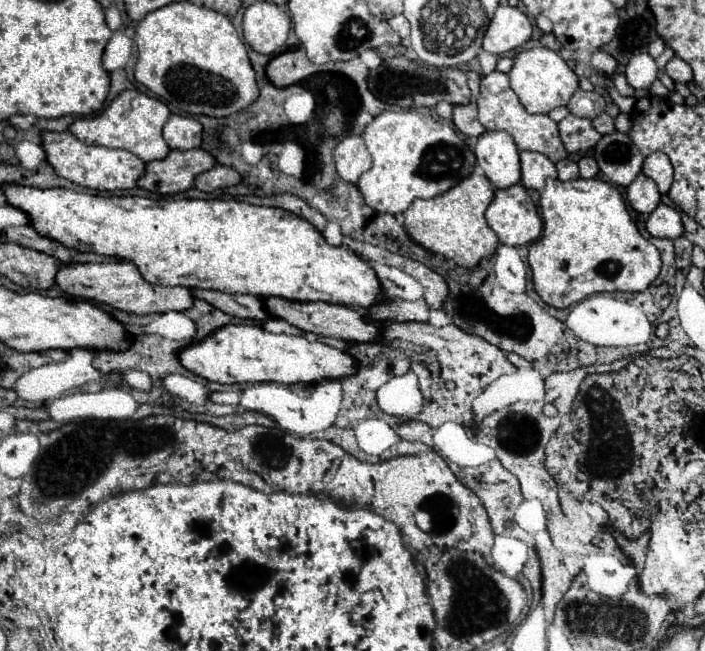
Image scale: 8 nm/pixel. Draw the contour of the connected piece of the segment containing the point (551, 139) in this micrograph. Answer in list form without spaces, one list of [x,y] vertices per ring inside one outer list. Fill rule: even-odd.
[[[492,71],[490,75],[482,77],[480,95],[478,95],[478,119],[488,131],[506,131],[506,133],[510,133],[520,151],[530,149],[530,151],[544,153],[552,163],[558,163],[568,155],[564,145],[562,145],[562,139],[558,135],[558,125],[548,115],[530,115],[522,107],[516,93],[510,89],[506,73]]]

